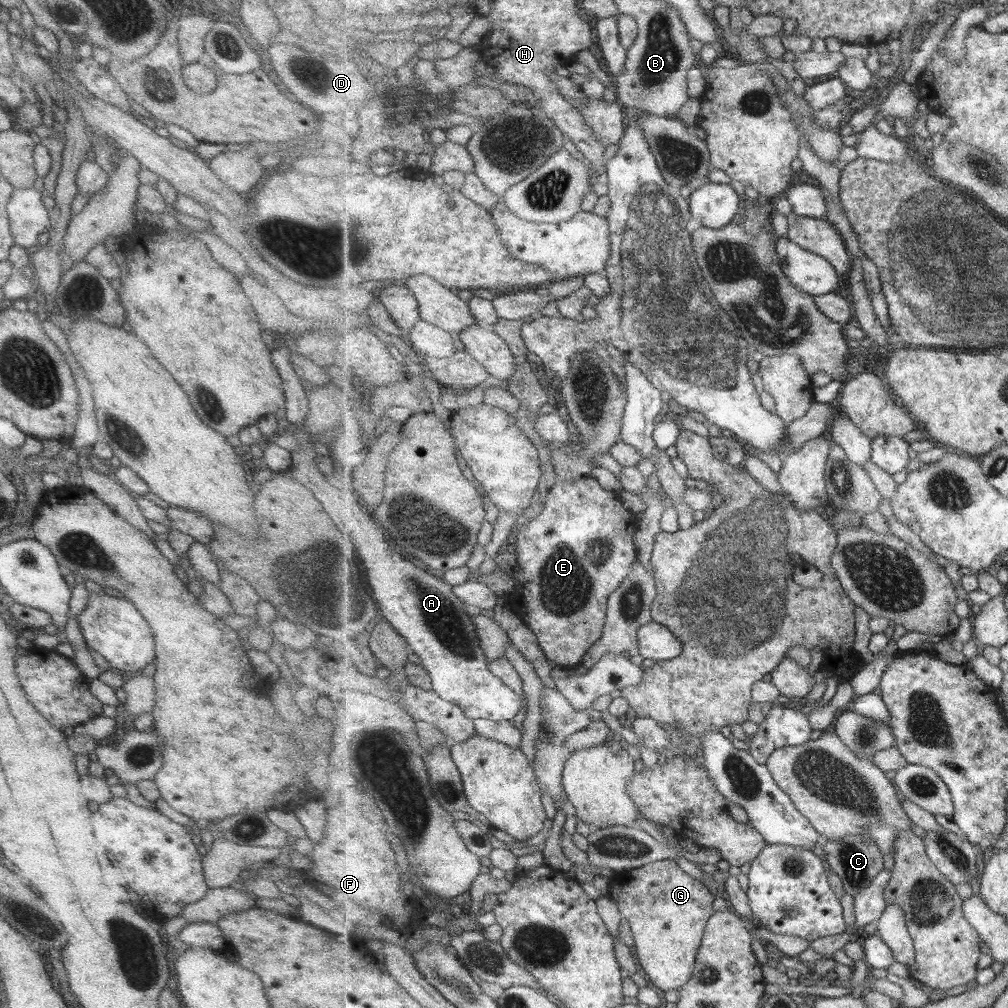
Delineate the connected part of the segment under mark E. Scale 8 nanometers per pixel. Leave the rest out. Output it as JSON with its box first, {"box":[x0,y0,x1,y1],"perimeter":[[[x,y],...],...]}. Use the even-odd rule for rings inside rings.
{"box":[510,476,639,668],"perimeter":[[[583,476],[575,482],[557,480],[545,498],[545,508],[517,534],[520,572],[512,576],[515,590],[510,602],[537,635],[549,661],[562,668],[581,665],[585,653],[603,638],[608,622],[609,596],[631,575],[638,560],[636,534],[639,516],[623,506],[619,494],[605,490],[596,478]]]}

